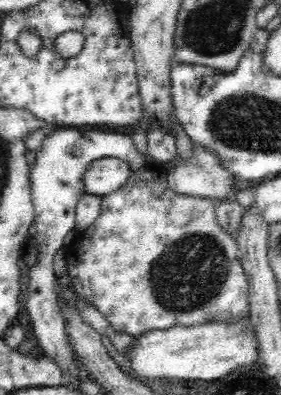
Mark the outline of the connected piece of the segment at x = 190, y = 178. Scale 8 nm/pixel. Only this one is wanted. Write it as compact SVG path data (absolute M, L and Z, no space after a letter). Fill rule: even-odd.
M197 148L187 164L167 172L168 187L180 195L207 197L217 202L226 200L226 193L237 189L236 176L222 168L214 152Z

